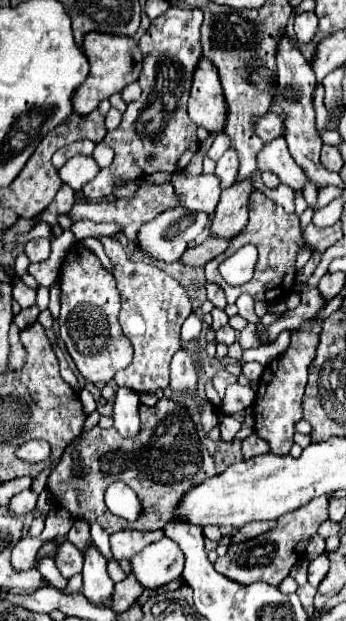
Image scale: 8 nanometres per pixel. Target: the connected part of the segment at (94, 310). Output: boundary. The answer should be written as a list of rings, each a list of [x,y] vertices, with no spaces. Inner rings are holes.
[[[76,241],[60,267],[60,289],[62,311],[58,321],[60,337],[66,343],[68,353],[84,379],[92,383],[108,383],[114,379],[116,371],[128,367],[132,361],[132,345],[118,323],[120,295],[112,273],[102,267],[100,259],[92,251]]]

